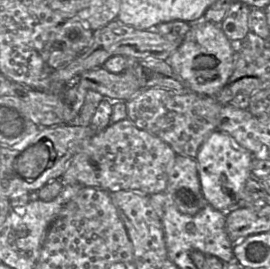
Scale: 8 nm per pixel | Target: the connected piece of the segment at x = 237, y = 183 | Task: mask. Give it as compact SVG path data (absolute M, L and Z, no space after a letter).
M219 130L212 132L200 147L195 157L201 190L208 203L221 212L237 206L240 193L251 173L253 155L238 144L229 134Z

